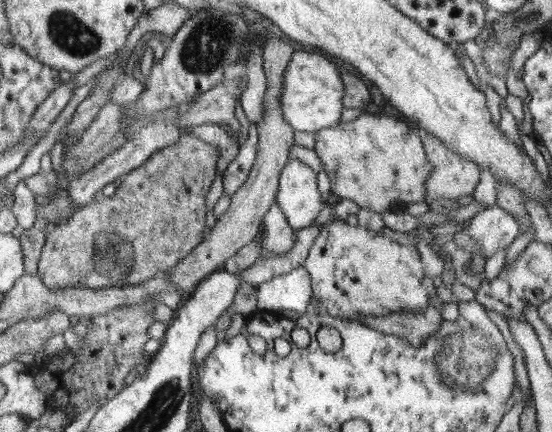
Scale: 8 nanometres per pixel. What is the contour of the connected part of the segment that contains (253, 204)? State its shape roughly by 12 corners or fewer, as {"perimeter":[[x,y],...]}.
{"perimeter":[[271,35],[265,113],[247,180],[207,238],[169,270],[190,295],[257,236],[297,131],[281,110],[295,51]]}

